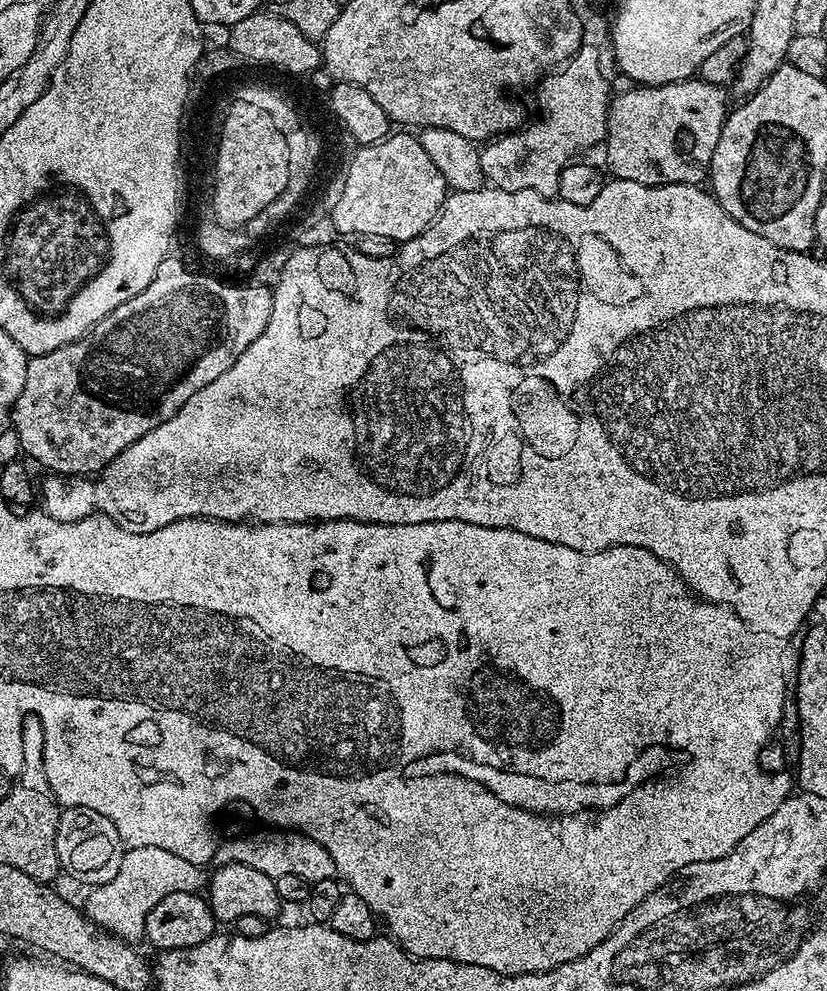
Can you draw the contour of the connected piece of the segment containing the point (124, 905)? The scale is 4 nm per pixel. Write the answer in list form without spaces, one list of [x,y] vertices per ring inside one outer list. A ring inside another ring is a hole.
[[[138,846],[127,849],[122,858],[122,866],[118,866],[118,874],[110,878],[110,882],[97,884],[88,896],[86,915],[95,924],[100,925],[113,936],[129,942],[145,939],[144,923],[150,910],[166,898],[166,894],[178,894],[195,889],[196,864],[186,862],[186,858],[178,858],[178,854],[170,854],[170,850],[161,850],[158,846]]]

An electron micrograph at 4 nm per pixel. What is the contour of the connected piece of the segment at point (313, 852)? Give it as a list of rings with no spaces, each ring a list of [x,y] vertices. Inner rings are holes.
[[[268,828],[266,832],[254,830],[244,836],[233,836],[223,839],[215,850],[212,864],[240,864],[251,866],[272,879],[283,875],[298,874],[306,881],[326,881],[337,877],[336,866],[330,852],[320,842],[315,842],[303,832]]]

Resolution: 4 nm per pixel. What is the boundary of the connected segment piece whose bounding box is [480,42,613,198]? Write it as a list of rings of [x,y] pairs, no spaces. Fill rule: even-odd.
[[[585,42],[580,49],[559,65],[551,74],[539,81],[536,92],[536,108],[540,111],[541,120],[525,123],[514,132],[507,133],[480,148],[480,161],[484,167],[484,179],[491,187],[502,190],[534,190],[549,198],[559,197],[558,178],[562,170],[577,159],[579,152],[592,148],[595,144],[603,145],[608,134],[608,106],[612,103],[609,73],[604,73],[600,65],[600,56]]]

